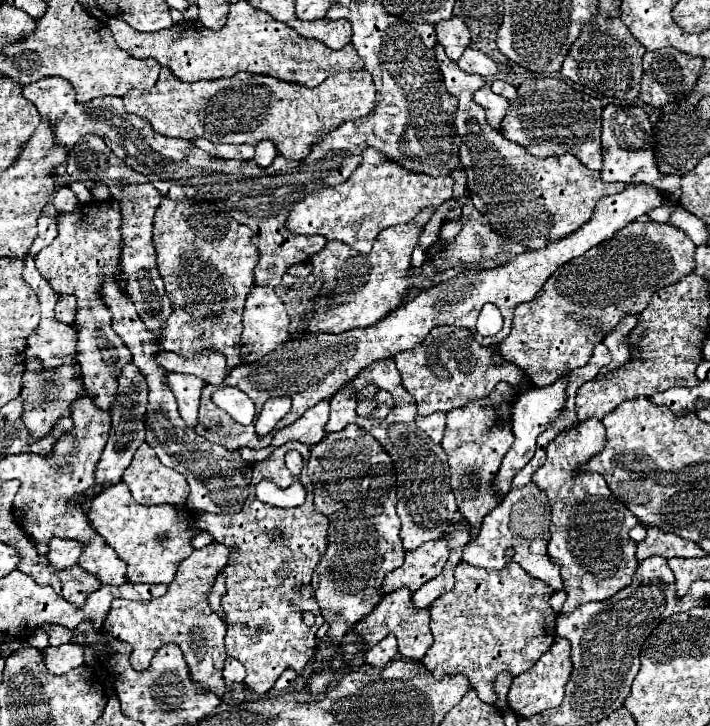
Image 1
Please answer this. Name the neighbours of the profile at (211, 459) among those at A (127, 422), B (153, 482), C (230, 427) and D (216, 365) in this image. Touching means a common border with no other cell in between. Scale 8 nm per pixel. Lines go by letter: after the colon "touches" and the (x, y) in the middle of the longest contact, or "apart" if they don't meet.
A: touches (146, 397)
B: touches (161, 461)
C: touches (214, 442)
D: touches (160, 363)

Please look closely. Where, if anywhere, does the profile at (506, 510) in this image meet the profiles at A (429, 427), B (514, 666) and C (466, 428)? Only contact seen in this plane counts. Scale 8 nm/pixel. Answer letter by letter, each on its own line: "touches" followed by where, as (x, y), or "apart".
A: apart
B: touches (506, 565)
C: touches (483, 518)

